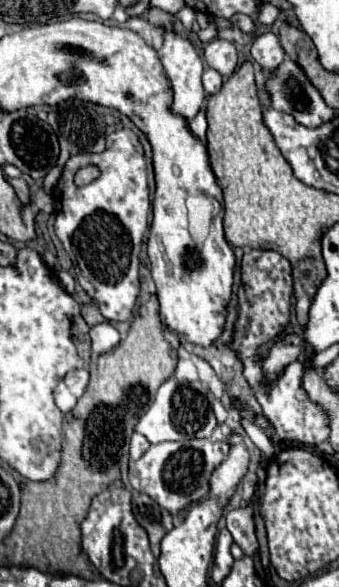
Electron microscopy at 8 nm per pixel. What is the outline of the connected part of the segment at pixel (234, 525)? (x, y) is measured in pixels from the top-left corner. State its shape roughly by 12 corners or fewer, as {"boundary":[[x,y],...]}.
{"boundary":[[255,503],[227,513],[227,529],[245,555],[257,551]]}

